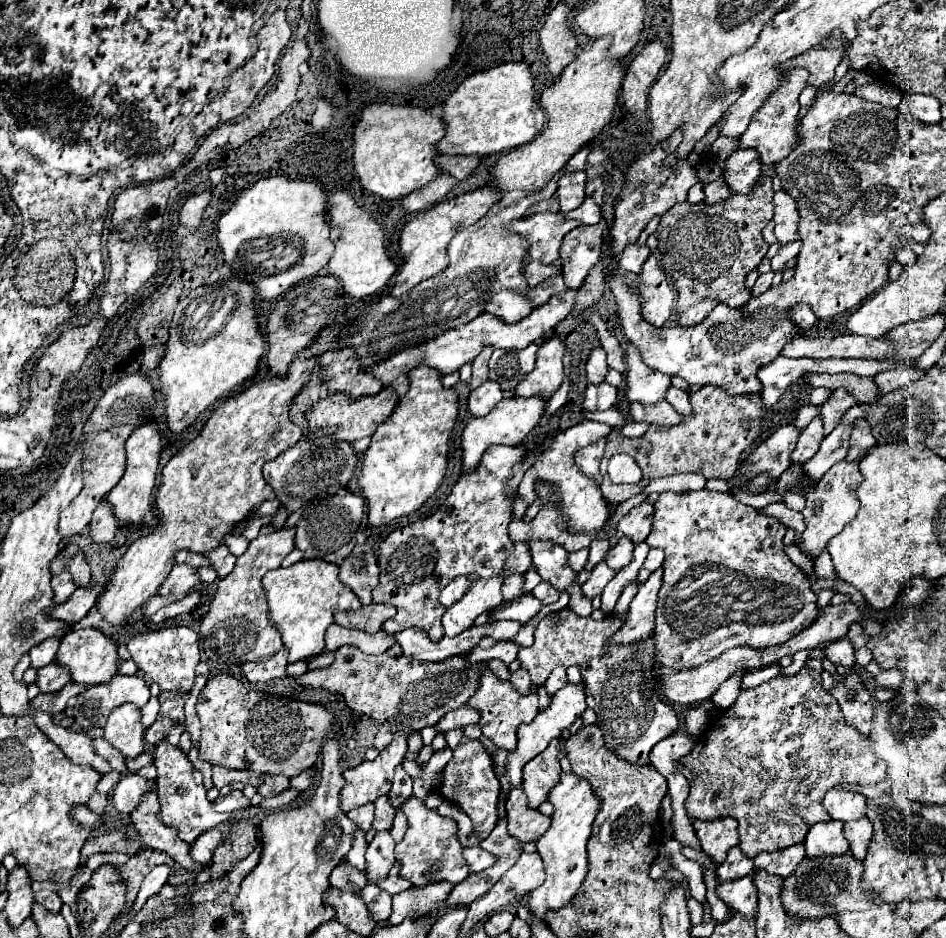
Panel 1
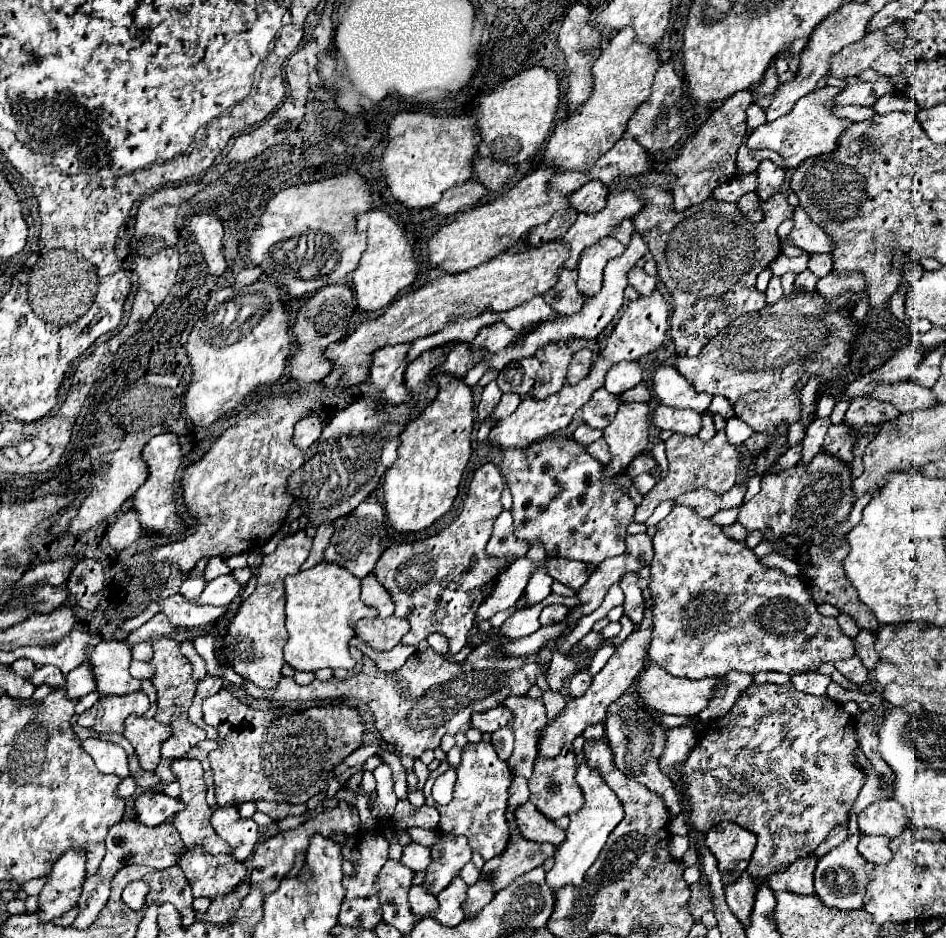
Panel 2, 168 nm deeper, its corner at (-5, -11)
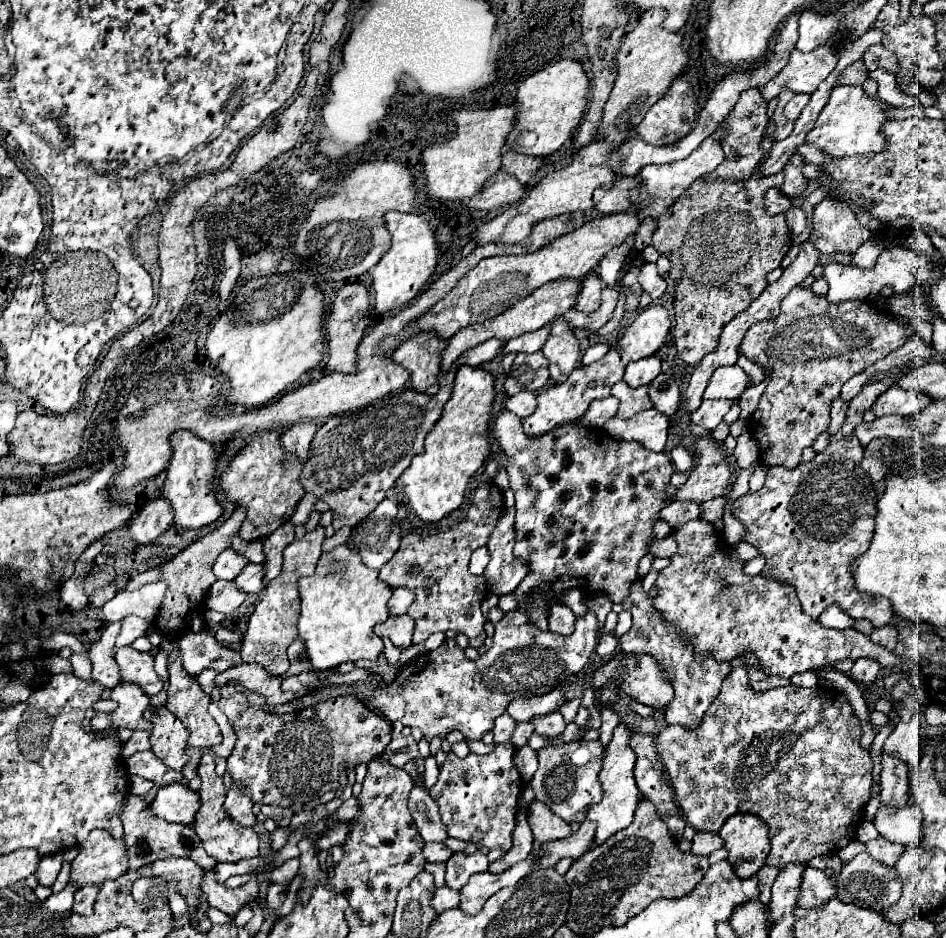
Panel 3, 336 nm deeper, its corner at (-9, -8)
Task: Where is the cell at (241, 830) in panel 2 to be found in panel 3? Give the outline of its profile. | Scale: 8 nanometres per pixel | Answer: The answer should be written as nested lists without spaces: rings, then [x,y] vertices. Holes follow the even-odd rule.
[[[233,781],[231,787],[227,789],[227,799],[225,799],[225,809],[229,817],[243,827],[253,827],[257,817],[253,815],[251,807],[253,807],[253,801],[251,797],[247,797],[247,789],[243,789],[243,785],[235,785]]]

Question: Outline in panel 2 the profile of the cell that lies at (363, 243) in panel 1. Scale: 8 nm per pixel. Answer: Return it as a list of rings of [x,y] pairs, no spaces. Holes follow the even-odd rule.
[[[369,210],[357,216],[357,232],[367,230],[367,250],[363,252],[359,266],[351,274],[351,282],[357,294],[357,306],[361,310],[381,310],[391,304],[395,294],[407,288],[417,274],[417,262],[413,258],[411,244],[405,232],[381,210]]]

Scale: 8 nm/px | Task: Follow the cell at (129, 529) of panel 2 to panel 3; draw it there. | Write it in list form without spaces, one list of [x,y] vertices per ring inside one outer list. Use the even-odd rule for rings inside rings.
[[[163,497],[153,499],[129,525],[131,537],[135,543],[153,543],[159,535],[163,535],[173,525],[171,503]]]

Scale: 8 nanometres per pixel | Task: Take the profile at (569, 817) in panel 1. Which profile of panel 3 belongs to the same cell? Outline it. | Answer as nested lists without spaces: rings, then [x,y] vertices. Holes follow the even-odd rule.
[[[625,723],[617,725],[615,731],[613,731],[613,739],[611,743],[607,745],[607,753],[605,753],[605,759],[603,759],[603,769],[599,773],[599,781],[601,781],[601,787],[603,787],[603,799],[601,803],[593,805],[587,813],[587,819],[589,821],[595,821],[597,823],[597,831],[595,831],[595,845],[601,845],[605,843],[611,835],[615,835],[617,831],[625,829],[627,825],[631,825],[633,821],[633,815],[635,815],[635,809],[639,805],[639,799],[641,799],[641,793],[635,785],[635,779],[633,779],[633,767],[635,767],[635,753],[629,745],[629,739],[633,735],[633,729]]]

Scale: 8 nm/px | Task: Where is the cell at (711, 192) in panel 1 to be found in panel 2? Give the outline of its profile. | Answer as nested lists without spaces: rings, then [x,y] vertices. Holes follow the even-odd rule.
[[[747,192],[743,194],[739,200],[737,200],[737,208],[743,212],[743,216],[751,222],[759,222],[763,218],[763,212],[761,212],[761,202],[759,202],[759,196],[755,192]]]

